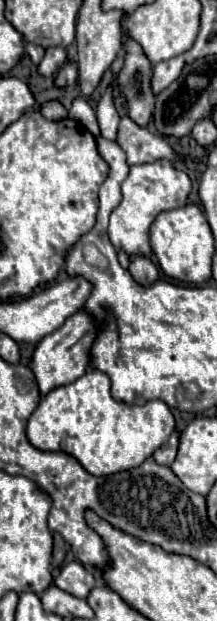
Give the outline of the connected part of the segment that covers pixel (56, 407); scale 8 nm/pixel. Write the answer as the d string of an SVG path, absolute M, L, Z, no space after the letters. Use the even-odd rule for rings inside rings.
M98 368L78 380L50 390L28 420L28 440L40 450L66 452L90 474L108 476L140 466L154 454L174 430L174 416L166 402L150 400L142 406L116 402L110 394L110 378Z

